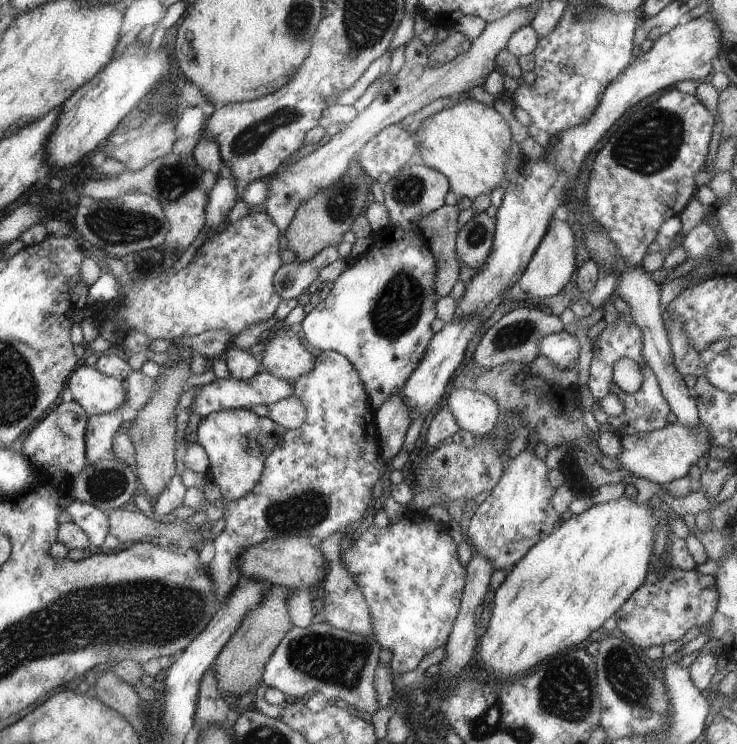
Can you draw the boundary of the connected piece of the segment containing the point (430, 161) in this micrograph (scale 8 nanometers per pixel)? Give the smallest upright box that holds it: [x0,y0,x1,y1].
[413,97,512,200]

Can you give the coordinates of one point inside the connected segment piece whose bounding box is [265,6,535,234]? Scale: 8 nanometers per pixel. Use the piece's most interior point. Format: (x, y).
(417, 86)

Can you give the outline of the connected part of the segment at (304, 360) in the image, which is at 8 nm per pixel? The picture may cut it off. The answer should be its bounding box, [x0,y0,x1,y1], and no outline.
[262,327,316,383]

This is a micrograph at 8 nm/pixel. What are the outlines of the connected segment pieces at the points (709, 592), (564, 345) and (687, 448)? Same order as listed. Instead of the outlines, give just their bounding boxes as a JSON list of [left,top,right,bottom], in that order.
[[613,569,719,650],[539,332,580,370],[617,423,711,485]]

